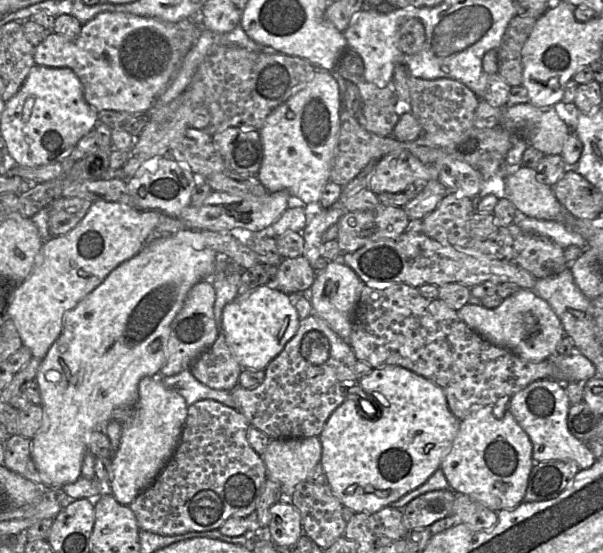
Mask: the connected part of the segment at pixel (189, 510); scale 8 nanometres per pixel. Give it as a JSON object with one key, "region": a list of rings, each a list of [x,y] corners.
{"region":[[[203,399],[188,406],[185,425],[171,459],[155,481],[128,505],[138,527],[163,536],[205,532],[219,529],[230,517],[247,517],[254,512],[267,477],[262,457],[248,442],[249,426],[243,414],[215,400]]]}

